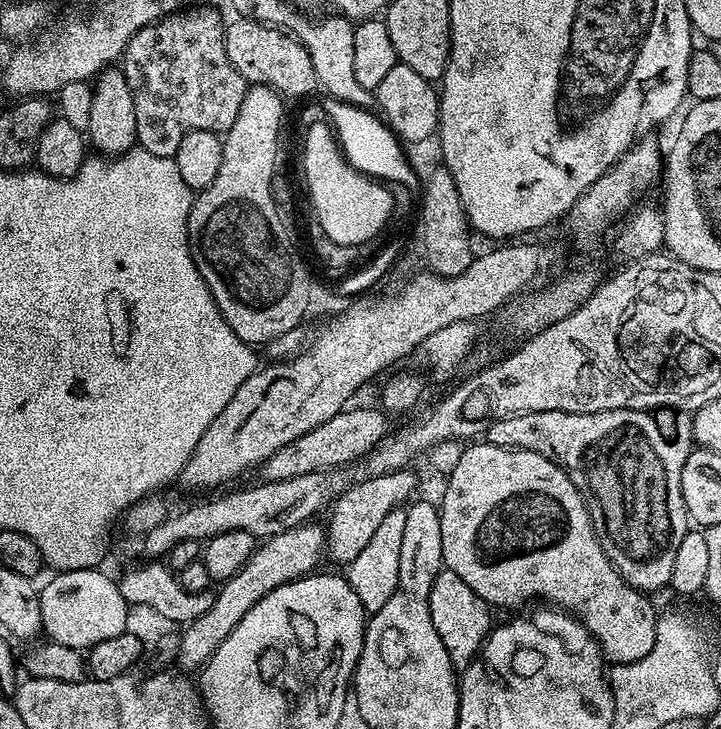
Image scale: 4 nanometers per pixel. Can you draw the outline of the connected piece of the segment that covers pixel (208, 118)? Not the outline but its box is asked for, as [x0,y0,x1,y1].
[122,8,249,157]

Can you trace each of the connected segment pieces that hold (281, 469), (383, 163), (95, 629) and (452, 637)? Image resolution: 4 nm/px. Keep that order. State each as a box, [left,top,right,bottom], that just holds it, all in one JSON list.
[[259,407,389,482],[324,98,421,194],[39,568,130,650],[429,570,494,670]]

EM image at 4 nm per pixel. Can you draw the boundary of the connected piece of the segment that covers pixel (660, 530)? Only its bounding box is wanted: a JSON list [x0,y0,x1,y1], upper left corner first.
[486,408,694,594]

